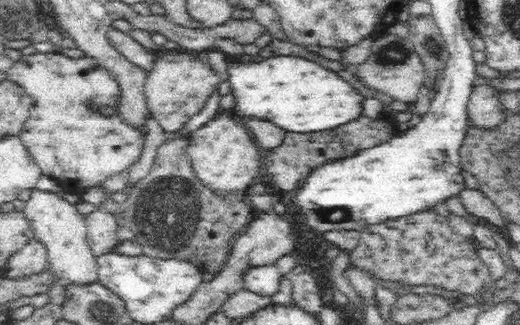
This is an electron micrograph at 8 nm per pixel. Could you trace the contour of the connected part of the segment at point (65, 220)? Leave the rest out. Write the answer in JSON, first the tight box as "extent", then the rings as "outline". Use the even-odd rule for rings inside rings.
{"extent":[23,188,99,307],"outline":[[[33,188],[31,193],[23,211],[32,228],[33,239],[39,241],[46,250],[46,272],[51,278],[50,285],[41,291],[46,292],[53,307],[61,307],[68,303],[70,287],[92,285],[99,281],[97,255],[87,240],[90,228],[85,224],[83,215],[78,212],[76,205],[68,203],[58,193],[38,188]]]}

